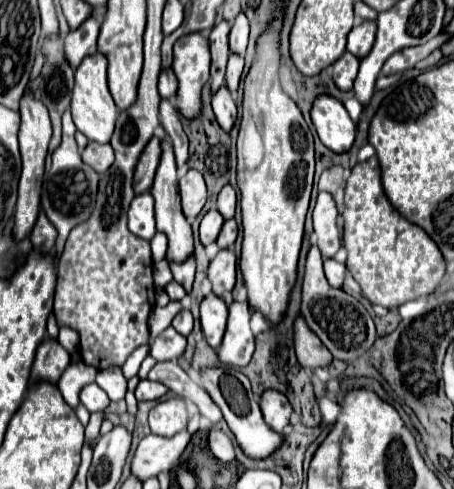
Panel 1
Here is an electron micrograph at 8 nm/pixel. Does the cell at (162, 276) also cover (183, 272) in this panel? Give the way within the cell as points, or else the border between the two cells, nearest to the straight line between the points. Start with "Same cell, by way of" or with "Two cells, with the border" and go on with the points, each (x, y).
Two cells, with the border (168, 262), (174, 279)

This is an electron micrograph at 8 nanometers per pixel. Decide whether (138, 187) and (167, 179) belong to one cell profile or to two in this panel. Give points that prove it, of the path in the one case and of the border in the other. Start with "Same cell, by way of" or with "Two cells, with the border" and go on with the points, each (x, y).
Two cells, with the border (148, 192), (148, 188), (151, 188), (152, 180), (154, 180), (155, 178), (156, 168), (159, 166), (161, 135)

